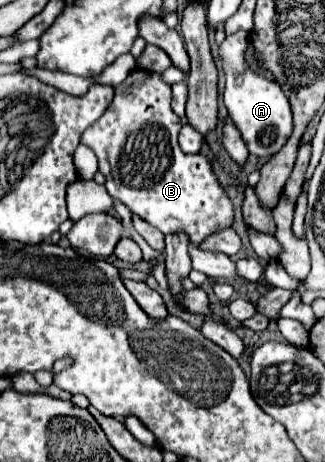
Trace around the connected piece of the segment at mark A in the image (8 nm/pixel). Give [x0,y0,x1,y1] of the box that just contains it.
[219,32,293,156]

